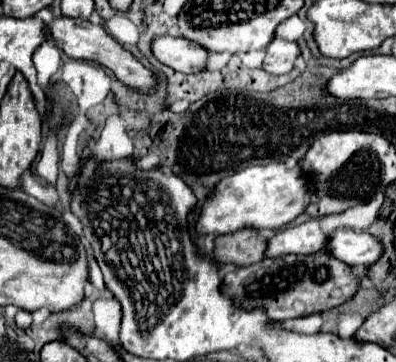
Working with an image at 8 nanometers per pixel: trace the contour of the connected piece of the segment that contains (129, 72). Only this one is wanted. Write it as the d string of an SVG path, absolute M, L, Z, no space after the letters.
M53 17L47 23L47 29L51 33L51 37L55 39L57 47L63 49L71 59L87 59L87 61L95 61L107 69L111 69L117 79L121 79L125 85L129 85L131 89L139 89L139 91L149 91L155 85L155 77L149 69L145 69L129 51L125 51L111 35L107 35L107 31L101 25L91 25L89 21L83 19L69 19L69 17Z

